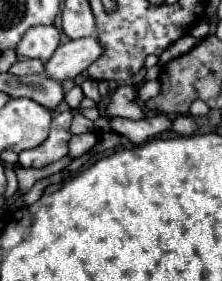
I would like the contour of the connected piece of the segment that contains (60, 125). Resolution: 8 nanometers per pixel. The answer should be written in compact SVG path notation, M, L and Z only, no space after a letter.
M60 112L52 118L50 136L36 148L20 152L20 164L30 168L42 168L52 164L68 154L68 140L70 140L70 122L72 112Z

